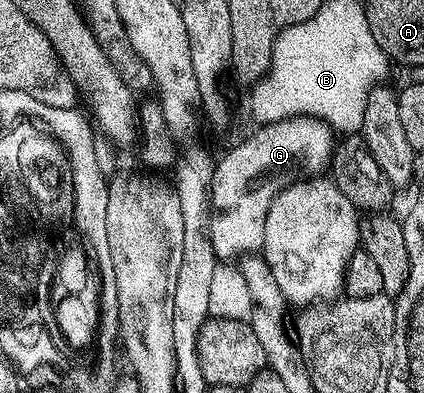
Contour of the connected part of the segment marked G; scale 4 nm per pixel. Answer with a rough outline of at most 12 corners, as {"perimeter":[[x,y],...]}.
{"perimeter":[[321,117],[259,125],[218,158],[216,258],[262,250],[273,199],[320,176],[337,144]]}

